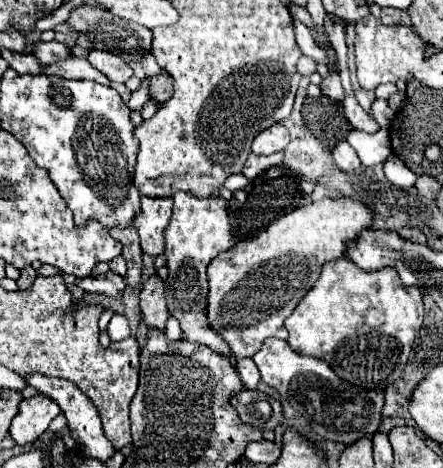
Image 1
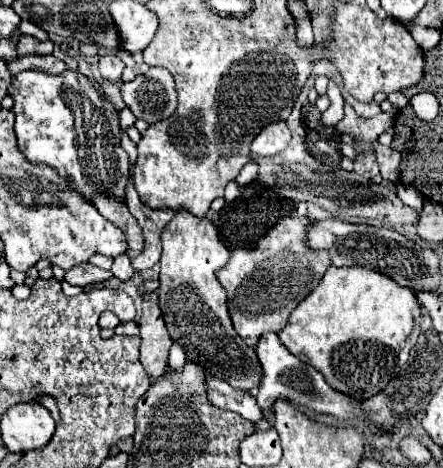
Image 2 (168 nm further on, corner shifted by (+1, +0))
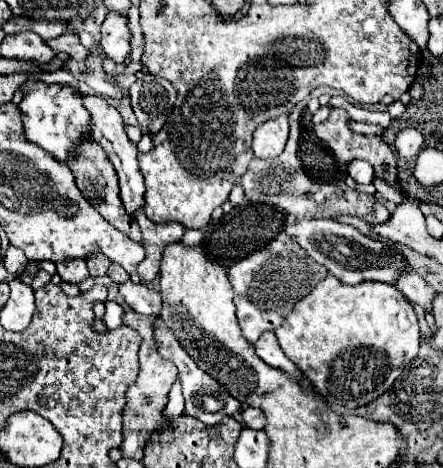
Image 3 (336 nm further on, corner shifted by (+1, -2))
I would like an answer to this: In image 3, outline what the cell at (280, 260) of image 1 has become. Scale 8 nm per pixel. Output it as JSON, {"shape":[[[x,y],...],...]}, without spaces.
{"shape":[[[281,233],[265,249],[237,261],[229,269],[229,281],[235,289],[233,301],[237,305],[237,319],[247,341],[255,343],[261,333],[277,329],[293,311],[295,301],[303,299],[309,289],[325,277],[325,267],[317,265],[287,233]]]}

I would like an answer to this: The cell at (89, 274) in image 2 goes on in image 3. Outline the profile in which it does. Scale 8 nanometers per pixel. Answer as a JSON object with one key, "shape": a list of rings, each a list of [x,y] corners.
{"shape":[[[67,259],[67,261],[61,261],[61,263],[57,263],[57,273],[59,273],[59,277],[63,281],[69,281],[69,283],[81,283],[83,279],[89,277],[85,259]]]}

